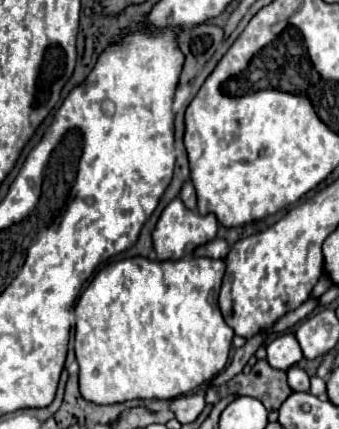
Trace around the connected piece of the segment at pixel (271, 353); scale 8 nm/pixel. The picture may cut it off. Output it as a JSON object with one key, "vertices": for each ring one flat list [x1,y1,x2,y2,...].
{"vertices":[[281,333,281,335,277,335,277,339,273,339,267,345,267,361,275,369,287,371,301,359,303,359,303,353,301,353,301,347,299,347,297,339,293,337,293,333]]}

